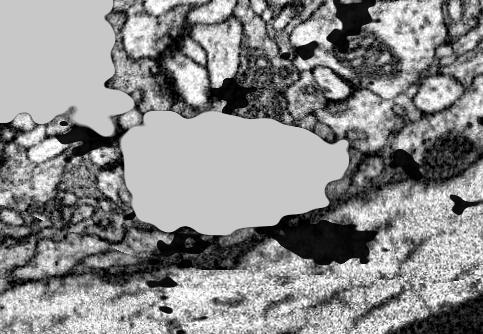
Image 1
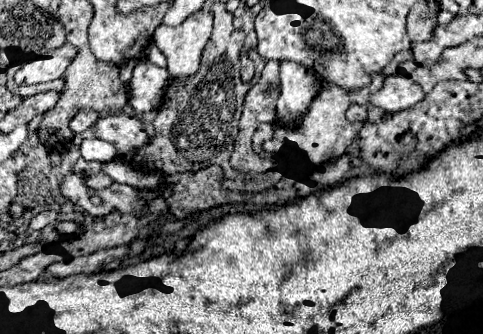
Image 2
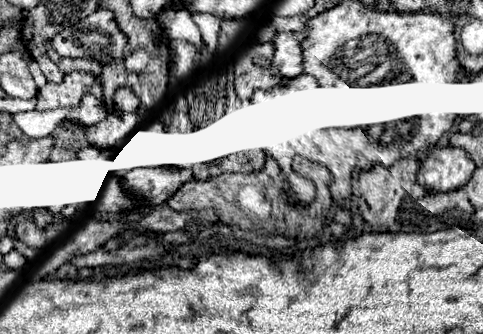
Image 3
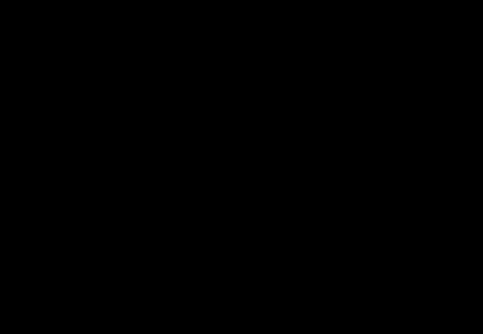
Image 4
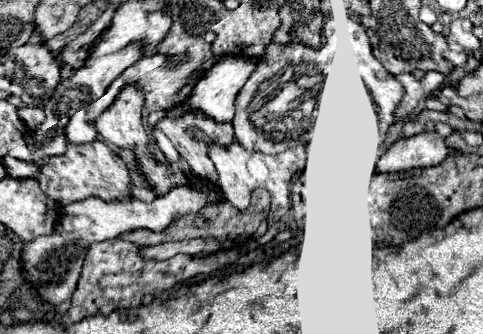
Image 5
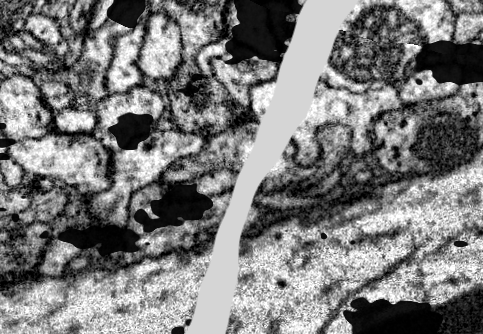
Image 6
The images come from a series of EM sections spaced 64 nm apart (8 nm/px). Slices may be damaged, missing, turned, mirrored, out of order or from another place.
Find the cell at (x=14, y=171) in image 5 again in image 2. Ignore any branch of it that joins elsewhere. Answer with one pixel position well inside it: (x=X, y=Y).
(x=93, y=149)

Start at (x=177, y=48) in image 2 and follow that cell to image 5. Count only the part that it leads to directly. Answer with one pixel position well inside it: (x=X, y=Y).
(x=120, y=127)

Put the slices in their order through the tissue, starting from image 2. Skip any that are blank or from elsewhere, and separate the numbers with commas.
2, 1, 3, 6, 5

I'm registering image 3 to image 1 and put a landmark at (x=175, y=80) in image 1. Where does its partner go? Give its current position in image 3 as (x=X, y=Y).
(x=181, y=51)

